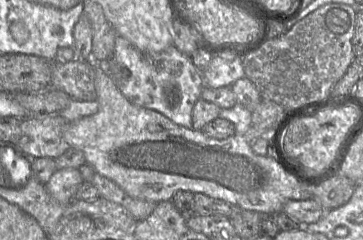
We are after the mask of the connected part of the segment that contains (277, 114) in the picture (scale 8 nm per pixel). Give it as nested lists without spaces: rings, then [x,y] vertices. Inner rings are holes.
[[[95,64],[96,77],[95,88],[97,92],[97,101],[100,103],[100,107],[97,113],[85,116],[78,120],[69,122],[63,132],[63,138],[68,143],[70,148],[81,150],[85,156],[87,164],[91,165],[95,171],[102,176],[112,180],[119,187],[121,187],[129,196],[146,201],[152,201],[159,203],[162,201],[172,200],[173,195],[177,191],[190,191],[192,193],[201,193],[208,195],[212,198],[225,201],[234,207],[234,209],[243,209],[258,212],[261,215],[275,215],[279,211],[282,211],[284,204],[290,200],[306,200],[311,198],[311,187],[299,182],[292,174],[286,172],[283,167],[272,156],[261,156],[254,153],[252,145],[259,137],[266,137],[268,133],[272,131],[274,126],[282,119],[285,109],[274,101],[262,98],[257,107],[251,111],[251,125],[245,134],[234,134],[226,139],[219,140],[208,137],[203,131],[195,130],[193,128],[186,128],[175,124],[169,118],[163,114],[148,108],[143,108],[132,104],[114,84],[112,79],[103,71],[103,69]]]

